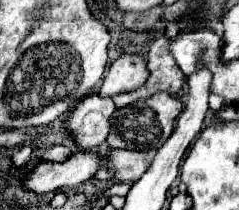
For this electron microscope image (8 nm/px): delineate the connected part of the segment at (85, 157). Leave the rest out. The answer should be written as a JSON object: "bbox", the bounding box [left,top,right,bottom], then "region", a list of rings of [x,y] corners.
{"bbox":[26,152,106,194],"region":[[[76,152],[66,162],[40,162],[26,178],[26,188],[46,194],[64,186],[76,186],[90,180],[106,160],[96,152]]]}

